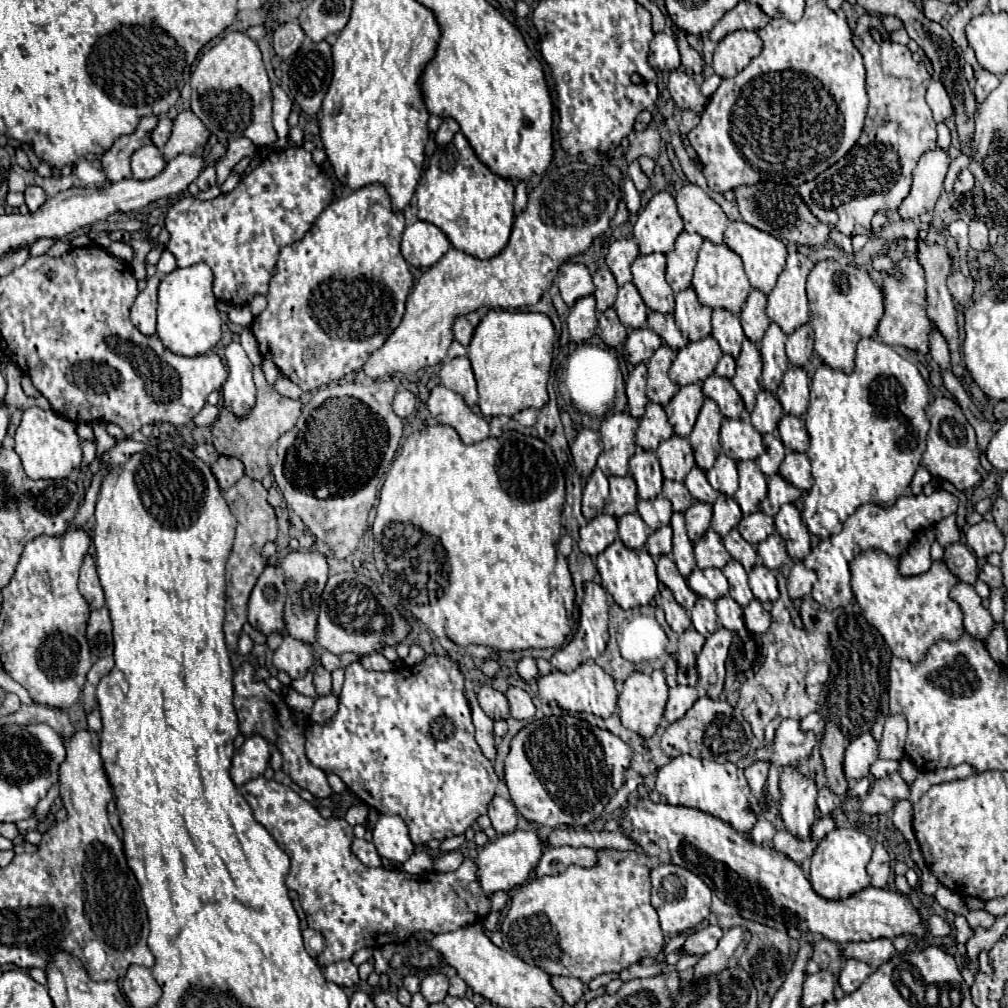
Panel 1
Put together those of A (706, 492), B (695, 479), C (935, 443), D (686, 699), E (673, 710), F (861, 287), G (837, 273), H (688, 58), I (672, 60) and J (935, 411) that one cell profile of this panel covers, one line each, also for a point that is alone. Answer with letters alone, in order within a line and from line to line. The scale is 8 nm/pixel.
A B
C J
D E
F G
H
I

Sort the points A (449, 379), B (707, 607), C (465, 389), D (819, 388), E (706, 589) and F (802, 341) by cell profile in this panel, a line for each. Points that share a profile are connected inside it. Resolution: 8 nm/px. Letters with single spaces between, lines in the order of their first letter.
A C
B
D
E
F

